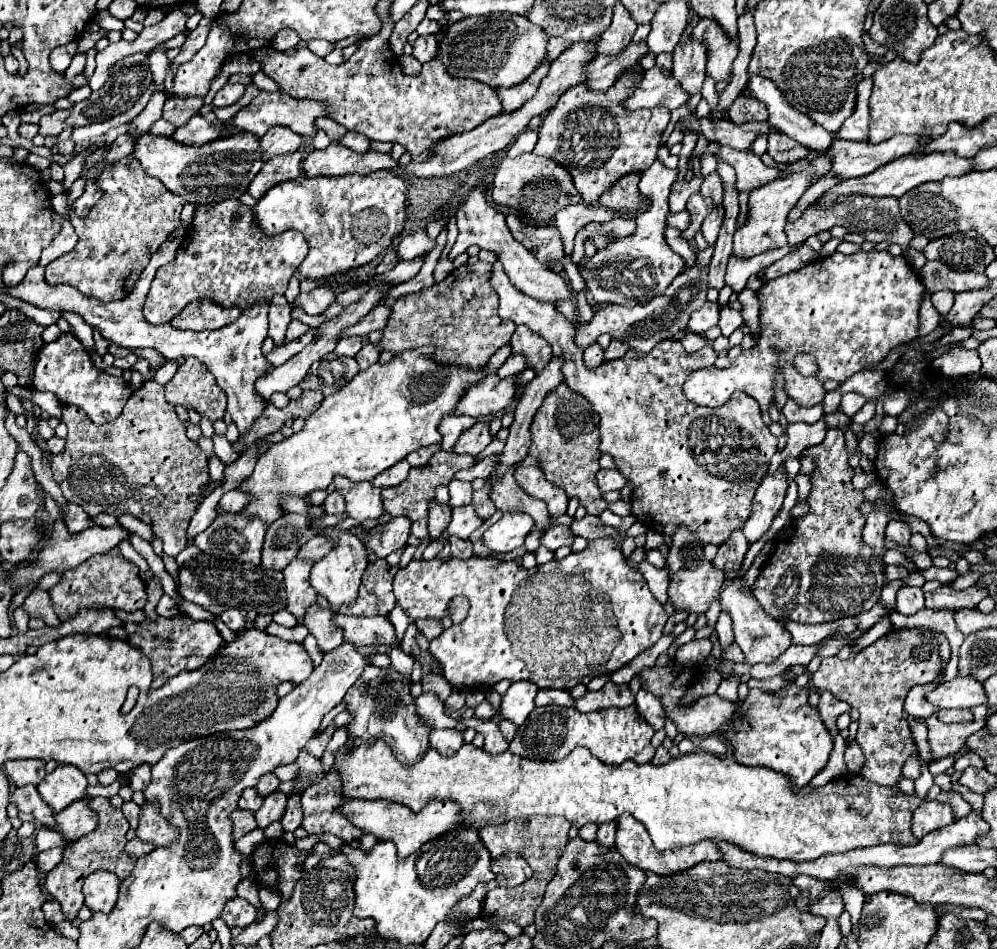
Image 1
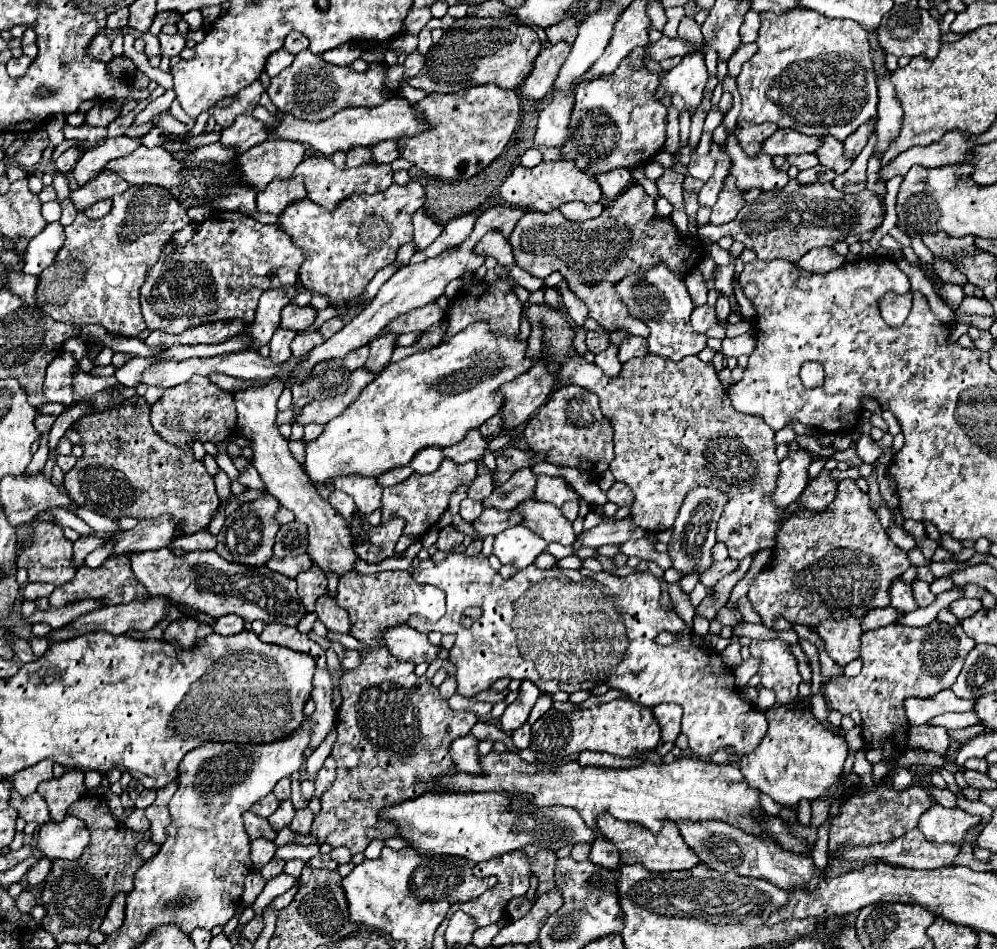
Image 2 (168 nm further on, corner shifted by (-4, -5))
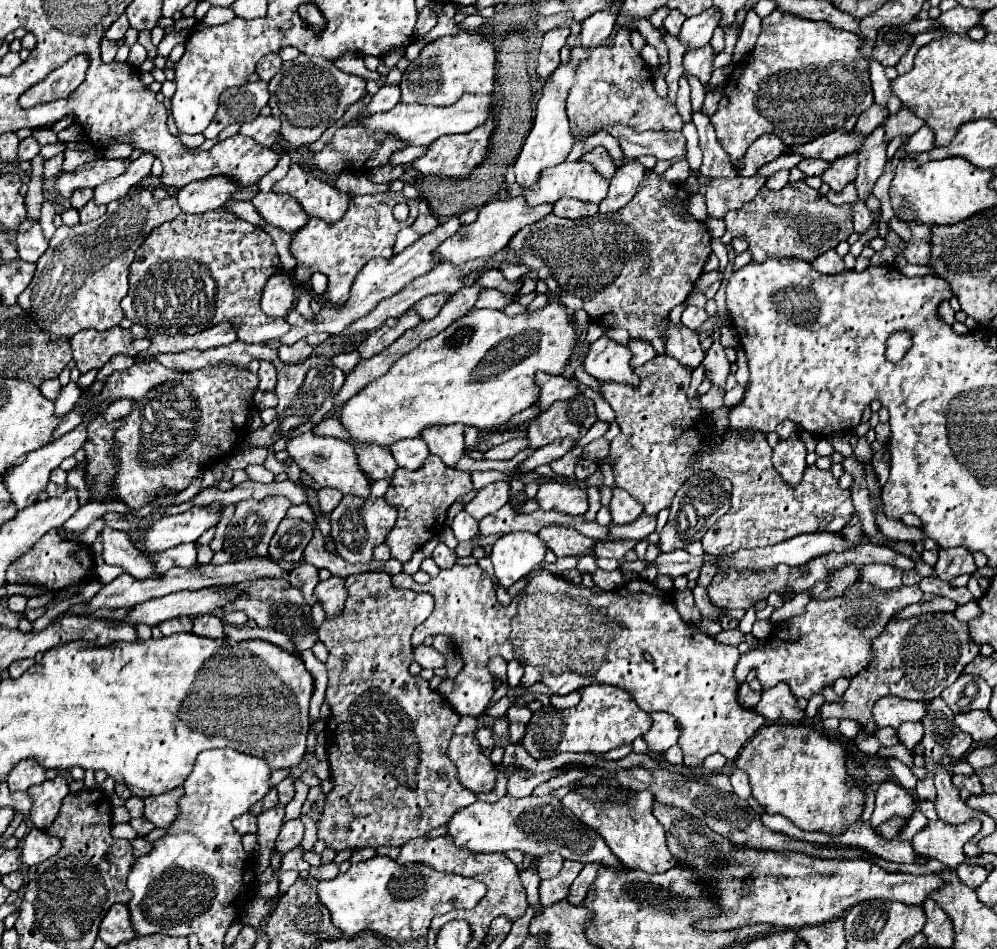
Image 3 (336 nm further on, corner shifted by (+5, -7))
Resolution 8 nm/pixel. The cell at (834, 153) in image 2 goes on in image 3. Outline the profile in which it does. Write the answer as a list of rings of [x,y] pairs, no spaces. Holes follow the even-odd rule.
[[[841,156],[841,160],[833,160],[833,164],[829,164],[829,168],[821,174],[821,180],[825,184],[829,184],[835,192],[843,190],[845,184],[853,182],[857,172],[857,156]]]

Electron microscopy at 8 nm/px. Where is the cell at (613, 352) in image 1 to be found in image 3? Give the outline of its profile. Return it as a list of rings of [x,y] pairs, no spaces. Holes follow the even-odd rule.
[[[629,340],[629,350],[631,350],[631,366],[637,368],[637,366],[643,366],[645,362],[649,362],[651,358],[657,356],[655,348],[649,344],[649,342],[643,342],[643,340]]]

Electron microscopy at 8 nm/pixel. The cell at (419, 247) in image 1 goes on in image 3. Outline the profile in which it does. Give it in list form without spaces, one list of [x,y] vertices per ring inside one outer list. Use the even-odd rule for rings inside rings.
[[[421,200],[419,202],[419,216],[417,216],[417,220],[413,222],[413,230],[415,232],[419,232],[419,234],[429,234],[431,230],[435,230],[439,226],[439,222],[433,218],[433,214],[429,212],[429,208],[427,208],[427,204]]]

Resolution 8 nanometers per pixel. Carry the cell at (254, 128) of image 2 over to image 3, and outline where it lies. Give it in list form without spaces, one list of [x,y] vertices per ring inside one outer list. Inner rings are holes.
[[[257,116],[255,120],[245,122],[239,130],[239,134],[253,138],[261,146],[267,146],[267,148],[271,148],[275,142],[279,142],[277,132],[279,132],[279,120],[273,118],[273,116],[267,116],[267,118]]]

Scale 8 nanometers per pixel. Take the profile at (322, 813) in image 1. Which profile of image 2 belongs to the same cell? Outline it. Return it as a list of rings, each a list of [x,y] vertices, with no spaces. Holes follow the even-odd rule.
[[[390,570],[378,574],[358,574],[348,572],[340,578],[338,584],[338,604],[350,614],[350,634],[364,644],[364,652],[360,652],[362,662],[352,670],[344,670],[340,678],[340,694],[342,704],[338,708],[338,722],[336,722],[336,744],[332,748],[332,756],[336,760],[336,780],[330,790],[322,796],[322,810],[314,818],[312,836],[316,836],[322,844],[330,844],[332,848],[346,846],[352,854],[364,852],[366,846],[374,840],[386,840],[398,836],[398,828],[392,822],[380,818],[380,810],[388,806],[396,806],[404,800],[418,798],[426,792],[446,792],[446,788],[436,782],[446,774],[456,774],[456,766],[450,758],[450,744],[470,734],[472,726],[478,718],[470,712],[452,712],[448,700],[444,700],[438,688],[432,686],[432,680],[426,676],[414,674],[412,662],[402,662],[388,652],[384,646],[384,632],[392,626],[406,624],[410,616],[418,614],[424,618],[440,618],[444,614],[444,592],[436,586],[422,586],[414,582],[410,572],[404,570]],[[412,746],[412,754],[400,754]],[[346,750],[350,754],[346,754]]]

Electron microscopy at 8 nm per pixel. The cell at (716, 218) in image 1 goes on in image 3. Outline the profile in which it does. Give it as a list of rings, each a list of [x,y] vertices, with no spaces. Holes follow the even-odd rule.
[[[713,178],[707,184],[707,218],[723,218],[729,210],[741,208],[745,202],[753,200],[755,194],[763,188],[767,178]]]

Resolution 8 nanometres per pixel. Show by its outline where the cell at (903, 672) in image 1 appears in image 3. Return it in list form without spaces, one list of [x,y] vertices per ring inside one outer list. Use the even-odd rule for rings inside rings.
[[[921,614],[911,620],[889,620],[885,630],[873,638],[871,642],[871,662],[861,674],[851,678],[849,688],[841,696],[841,702],[825,702],[819,708],[819,716],[828,718],[855,718],[867,734],[875,734],[879,728],[873,724],[873,704],[883,696],[901,696],[907,700],[931,700],[933,694],[941,694],[957,676],[963,672],[965,664],[969,664],[979,654],[979,644],[975,644],[967,634],[967,624],[959,622],[953,614]]]

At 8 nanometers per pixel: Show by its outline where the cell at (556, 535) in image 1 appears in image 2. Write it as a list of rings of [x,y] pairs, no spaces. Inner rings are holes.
[[[630,516],[620,520],[620,522],[602,522],[590,532],[580,534],[578,538],[582,540],[584,546],[590,548],[600,548],[604,544],[624,544],[630,538],[644,538],[646,530],[642,530]]]

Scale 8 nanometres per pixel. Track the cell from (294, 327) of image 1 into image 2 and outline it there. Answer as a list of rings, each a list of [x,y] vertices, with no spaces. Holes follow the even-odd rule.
[[[312,332],[312,334],[296,334],[294,342],[292,342],[292,354],[296,358],[304,358],[310,354],[310,350],[314,346],[320,346],[324,342],[324,336],[320,332]]]

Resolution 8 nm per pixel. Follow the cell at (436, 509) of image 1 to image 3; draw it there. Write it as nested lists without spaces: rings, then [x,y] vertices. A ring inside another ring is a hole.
[[[439,542],[439,544],[435,546],[431,558],[433,558],[433,562],[435,562],[439,568],[451,568],[451,566],[455,564],[455,560],[457,560],[457,554],[455,554],[451,548],[447,548],[443,542]]]

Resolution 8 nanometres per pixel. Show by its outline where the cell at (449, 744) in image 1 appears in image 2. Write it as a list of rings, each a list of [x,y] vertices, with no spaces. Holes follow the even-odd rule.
[[[468,734],[458,738],[456,742],[452,742],[450,748],[450,756],[454,758],[456,766],[466,772],[466,774],[484,774],[484,770],[480,768],[480,754],[478,754],[478,740]]]

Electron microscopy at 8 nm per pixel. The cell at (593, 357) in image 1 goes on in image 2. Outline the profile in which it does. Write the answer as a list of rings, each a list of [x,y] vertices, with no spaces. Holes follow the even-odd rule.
[[[610,344],[604,352],[596,354],[596,366],[600,366],[606,376],[618,376],[618,374],[620,374],[618,346],[616,346],[616,344]]]

